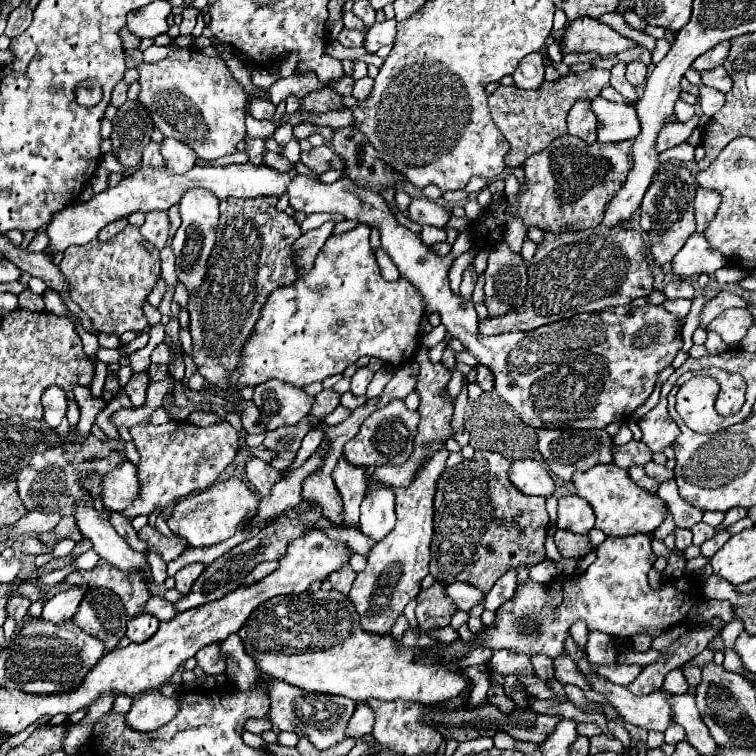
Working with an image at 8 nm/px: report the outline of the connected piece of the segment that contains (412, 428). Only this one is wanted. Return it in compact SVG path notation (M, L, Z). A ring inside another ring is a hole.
M393 400L385 408L373 412L363 424L359 434L349 440L343 448L345 460L353 466L401 466L407 462L407 458L413 452L413 438L417 434L417 424L419 424L419 414L407 410L403 400Z

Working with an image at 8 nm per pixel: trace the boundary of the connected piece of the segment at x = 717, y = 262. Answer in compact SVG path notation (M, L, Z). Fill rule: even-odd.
M693 234L685 242L685 246L677 252L671 262L671 272L677 276L699 276L699 274L713 274L715 270L727 264L725 256L711 248L703 234Z

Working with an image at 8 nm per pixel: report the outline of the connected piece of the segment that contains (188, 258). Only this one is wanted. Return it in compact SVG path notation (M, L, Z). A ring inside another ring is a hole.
M193 188L187 190L179 202L181 212L181 226L173 236L173 250L175 250L175 268L177 268L177 280L185 284L189 296L197 288L201 288L205 272L207 272L207 260L211 256L211 250L215 246L215 230L219 224L219 198L213 196L213 192L205 188Z

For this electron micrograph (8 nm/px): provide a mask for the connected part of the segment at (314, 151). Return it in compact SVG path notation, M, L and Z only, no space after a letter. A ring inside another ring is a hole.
M327 144L319 148L311 148L309 152L303 152L301 162L315 174L323 174L327 170L343 170L341 158Z

